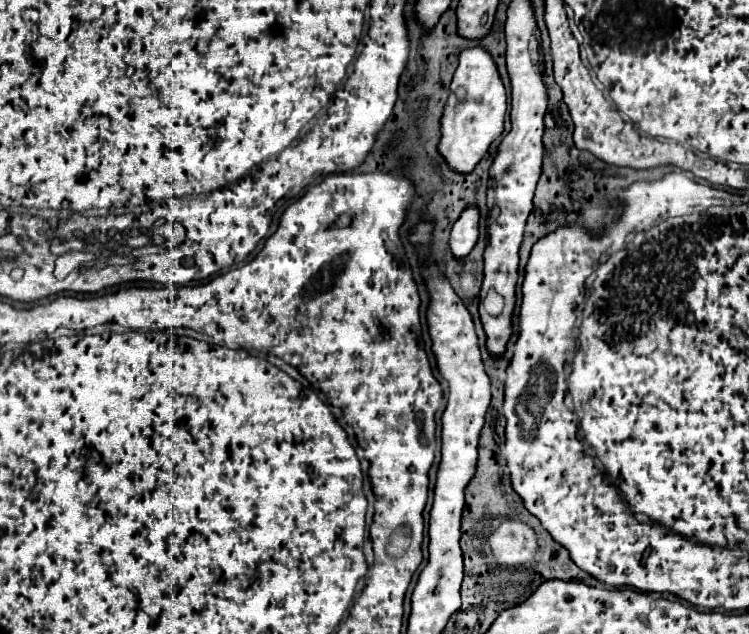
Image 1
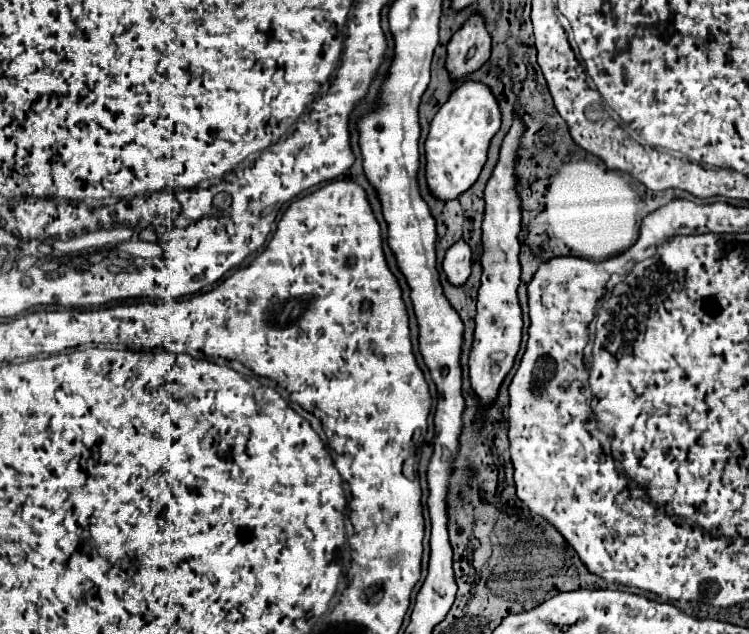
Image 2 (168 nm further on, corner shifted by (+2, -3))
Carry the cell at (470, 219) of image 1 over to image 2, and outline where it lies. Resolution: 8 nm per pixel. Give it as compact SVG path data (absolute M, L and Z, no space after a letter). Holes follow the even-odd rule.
M464 241L454 243L442 263L442 269L446 273L446 279L450 285L464 285L466 279L470 277L470 263L472 263L472 251Z

